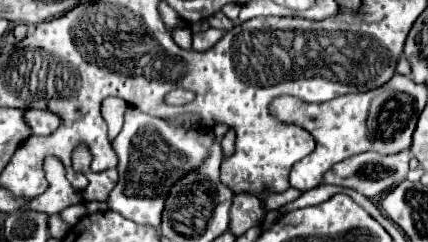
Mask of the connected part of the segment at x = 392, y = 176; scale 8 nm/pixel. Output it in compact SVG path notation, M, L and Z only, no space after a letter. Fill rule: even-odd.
M365 151L361 155L353 155L341 163L337 163L333 167L333 171L327 171L323 177L323 183L331 183L331 185L341 185L341 187L349 187L355 189L359 193L363 193L365 197L375 197L377 193L387 193L389 189L393 189L395 185L399 185L407 173L409 173L409 159L411 159L411 151L399 151L397 155L377 155L375 151Z

